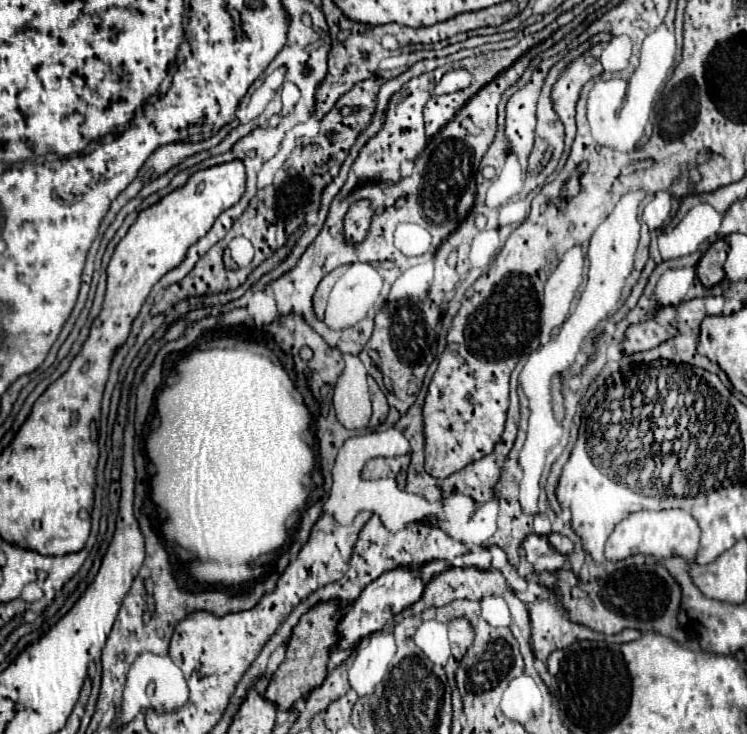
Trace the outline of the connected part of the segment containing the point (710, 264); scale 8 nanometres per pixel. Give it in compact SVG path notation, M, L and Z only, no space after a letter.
M721 237L705 251L705 255L697 263L697 277L703 283L703 287L713 287L725 277L723 271L725 259L727 259L727 243Z

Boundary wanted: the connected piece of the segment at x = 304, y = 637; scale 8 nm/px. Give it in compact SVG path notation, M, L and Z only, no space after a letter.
M337 601L319 603L313 609L309 609L295 625L293 635L289 639L287 653L285 653L285 661L273 673L263 693L263 697L267 697L267 701L271 701L279 711L289 711L295 701L303 699L325 681L325 665L329 661L333 645L337 643L337 621L333 619L333 615L339 609L341 605Z

